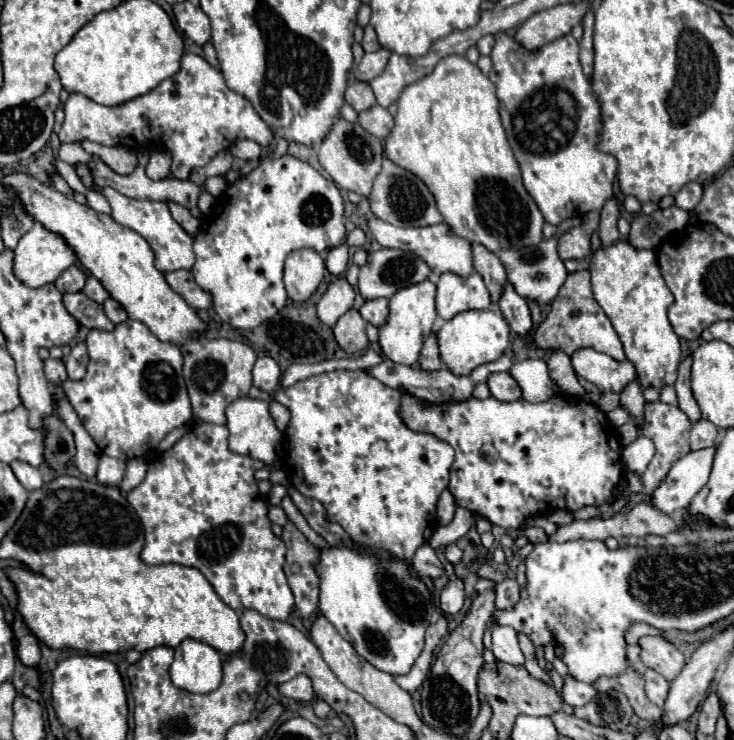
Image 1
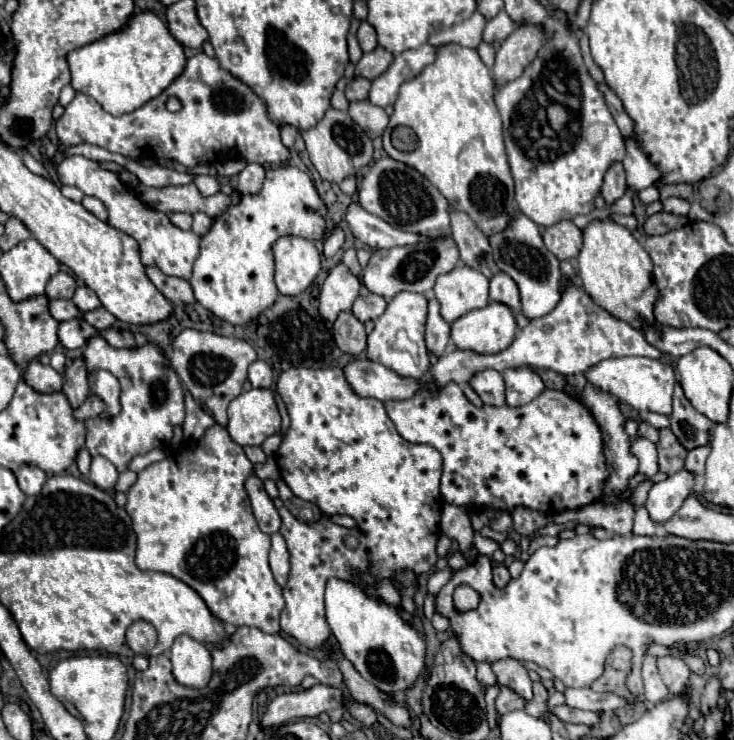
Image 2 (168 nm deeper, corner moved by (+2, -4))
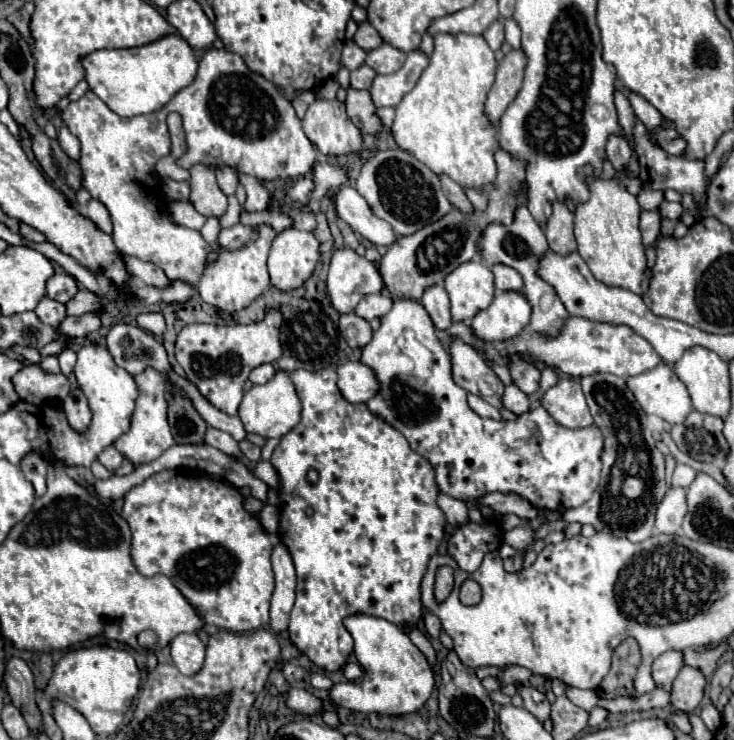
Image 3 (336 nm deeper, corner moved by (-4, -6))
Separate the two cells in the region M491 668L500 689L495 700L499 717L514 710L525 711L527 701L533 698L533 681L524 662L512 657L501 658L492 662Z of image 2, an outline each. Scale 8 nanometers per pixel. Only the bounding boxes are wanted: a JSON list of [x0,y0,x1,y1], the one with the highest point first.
[[491,657,533,701],[495,684,527,717]]

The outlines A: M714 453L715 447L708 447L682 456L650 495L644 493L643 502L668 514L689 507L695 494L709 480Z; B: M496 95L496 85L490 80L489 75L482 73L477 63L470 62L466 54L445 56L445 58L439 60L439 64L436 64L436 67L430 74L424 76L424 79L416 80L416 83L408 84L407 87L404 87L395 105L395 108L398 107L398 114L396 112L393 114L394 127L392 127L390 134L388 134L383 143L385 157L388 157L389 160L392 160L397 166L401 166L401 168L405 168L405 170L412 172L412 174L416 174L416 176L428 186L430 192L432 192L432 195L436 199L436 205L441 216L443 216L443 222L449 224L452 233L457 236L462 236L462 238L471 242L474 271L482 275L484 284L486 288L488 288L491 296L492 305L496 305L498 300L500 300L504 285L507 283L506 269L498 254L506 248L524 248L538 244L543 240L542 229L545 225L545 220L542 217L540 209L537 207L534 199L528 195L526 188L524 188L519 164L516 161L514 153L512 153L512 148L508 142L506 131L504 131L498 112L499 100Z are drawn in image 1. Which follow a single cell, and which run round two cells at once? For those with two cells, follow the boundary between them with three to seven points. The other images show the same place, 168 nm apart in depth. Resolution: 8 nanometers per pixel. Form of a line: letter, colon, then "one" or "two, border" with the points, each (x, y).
A: one
B: two, border (471, 243), (481, 243), (497, 254)

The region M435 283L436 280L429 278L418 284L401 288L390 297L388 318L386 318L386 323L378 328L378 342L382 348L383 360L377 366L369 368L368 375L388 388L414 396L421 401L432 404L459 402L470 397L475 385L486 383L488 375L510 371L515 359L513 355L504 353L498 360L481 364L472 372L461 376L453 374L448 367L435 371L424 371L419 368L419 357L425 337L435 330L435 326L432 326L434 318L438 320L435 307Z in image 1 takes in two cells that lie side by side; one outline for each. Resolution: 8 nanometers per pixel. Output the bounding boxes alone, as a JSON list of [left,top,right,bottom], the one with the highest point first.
[[378,278,438,366],[368,353,514,404]]

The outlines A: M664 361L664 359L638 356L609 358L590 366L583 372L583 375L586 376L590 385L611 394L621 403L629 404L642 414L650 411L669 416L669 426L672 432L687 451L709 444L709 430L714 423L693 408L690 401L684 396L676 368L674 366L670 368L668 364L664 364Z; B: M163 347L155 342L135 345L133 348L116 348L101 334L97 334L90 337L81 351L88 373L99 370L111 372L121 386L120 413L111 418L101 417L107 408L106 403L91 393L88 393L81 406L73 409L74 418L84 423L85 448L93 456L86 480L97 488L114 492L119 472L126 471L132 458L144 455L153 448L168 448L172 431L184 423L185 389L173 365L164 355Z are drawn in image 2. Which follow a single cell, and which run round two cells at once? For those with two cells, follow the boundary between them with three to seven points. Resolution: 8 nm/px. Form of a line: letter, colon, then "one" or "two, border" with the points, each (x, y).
A: two, border (677, 379), (672, 389), (672, 411), (670, 416)
B: two, border (93, 457), (95, 455), (103, 455), (118, 472)

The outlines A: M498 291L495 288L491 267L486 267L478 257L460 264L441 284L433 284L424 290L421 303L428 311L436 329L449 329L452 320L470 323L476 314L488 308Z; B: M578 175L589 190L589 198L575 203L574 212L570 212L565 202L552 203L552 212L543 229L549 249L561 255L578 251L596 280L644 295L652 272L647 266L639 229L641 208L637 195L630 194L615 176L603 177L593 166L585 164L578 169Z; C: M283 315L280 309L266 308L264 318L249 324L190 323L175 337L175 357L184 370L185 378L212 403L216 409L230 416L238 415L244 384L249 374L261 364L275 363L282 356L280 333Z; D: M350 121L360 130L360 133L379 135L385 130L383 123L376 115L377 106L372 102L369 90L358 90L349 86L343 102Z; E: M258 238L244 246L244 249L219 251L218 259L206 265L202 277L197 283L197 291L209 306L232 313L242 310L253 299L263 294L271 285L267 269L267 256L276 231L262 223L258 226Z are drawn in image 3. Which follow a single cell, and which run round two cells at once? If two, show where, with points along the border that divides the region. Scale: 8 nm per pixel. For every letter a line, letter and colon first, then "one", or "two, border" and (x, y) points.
A: two, border (443, 283), (449, 300), (451, 320)
B: two, border (573, 212), (572, 231), (577, 250)
C: one
D: one
E: one

